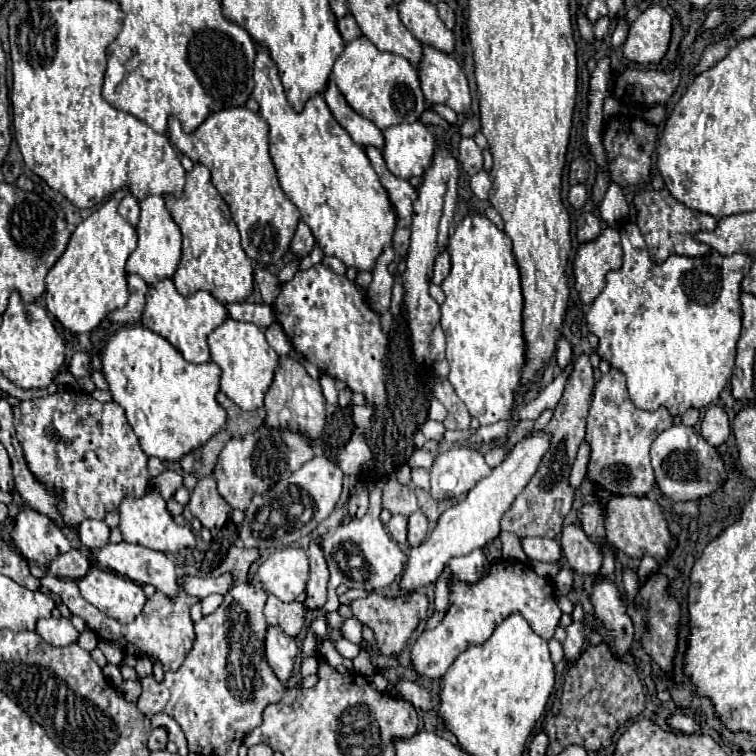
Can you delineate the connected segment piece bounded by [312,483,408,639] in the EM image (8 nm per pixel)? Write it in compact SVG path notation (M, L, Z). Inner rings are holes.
M368 483L369 509L368 513L358 521L352 519L350 523L338 525L334 529L328 529L320 539L320 547L324 551L328 569L330 569L330 583L328 583L328 601L322 607L322 615L312 623L312 631L322 639L328 631L328 621L326 615L330 611L338 609L338 595L334 593L338 585L348 585L352 589L366 589L374 591L380 587L388 587L394 583L394 579L402 573L402 567L406 563L406 553L400 551L398 543L386 533L382 521L380 521L380 511L382 511L382 487L376 483Z

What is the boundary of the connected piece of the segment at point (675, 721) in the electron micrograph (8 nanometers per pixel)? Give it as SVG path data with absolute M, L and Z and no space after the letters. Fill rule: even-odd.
M677 712L673 716L667 719L667 724L675 729L677 732L684 734L694 734L696 731L699 732L701 727L696 721L685 715L682 712Z

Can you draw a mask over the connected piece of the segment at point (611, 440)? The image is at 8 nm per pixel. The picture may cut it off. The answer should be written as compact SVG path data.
M610 369L594 387L594 399L588 413L586 439L590 443L588 479L598 487L610 489L620 495L646 495L654 485L654 471L650 467L650 445L664 431L672 427L670 413L660 407L654 413L634 407L628 397L624 375Z

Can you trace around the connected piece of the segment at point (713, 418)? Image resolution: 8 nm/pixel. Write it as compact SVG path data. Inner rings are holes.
M720 405L708 407L708 411L700 423L700 433L712 447L718 447L728 439L730 423L728 423L728 417Z

